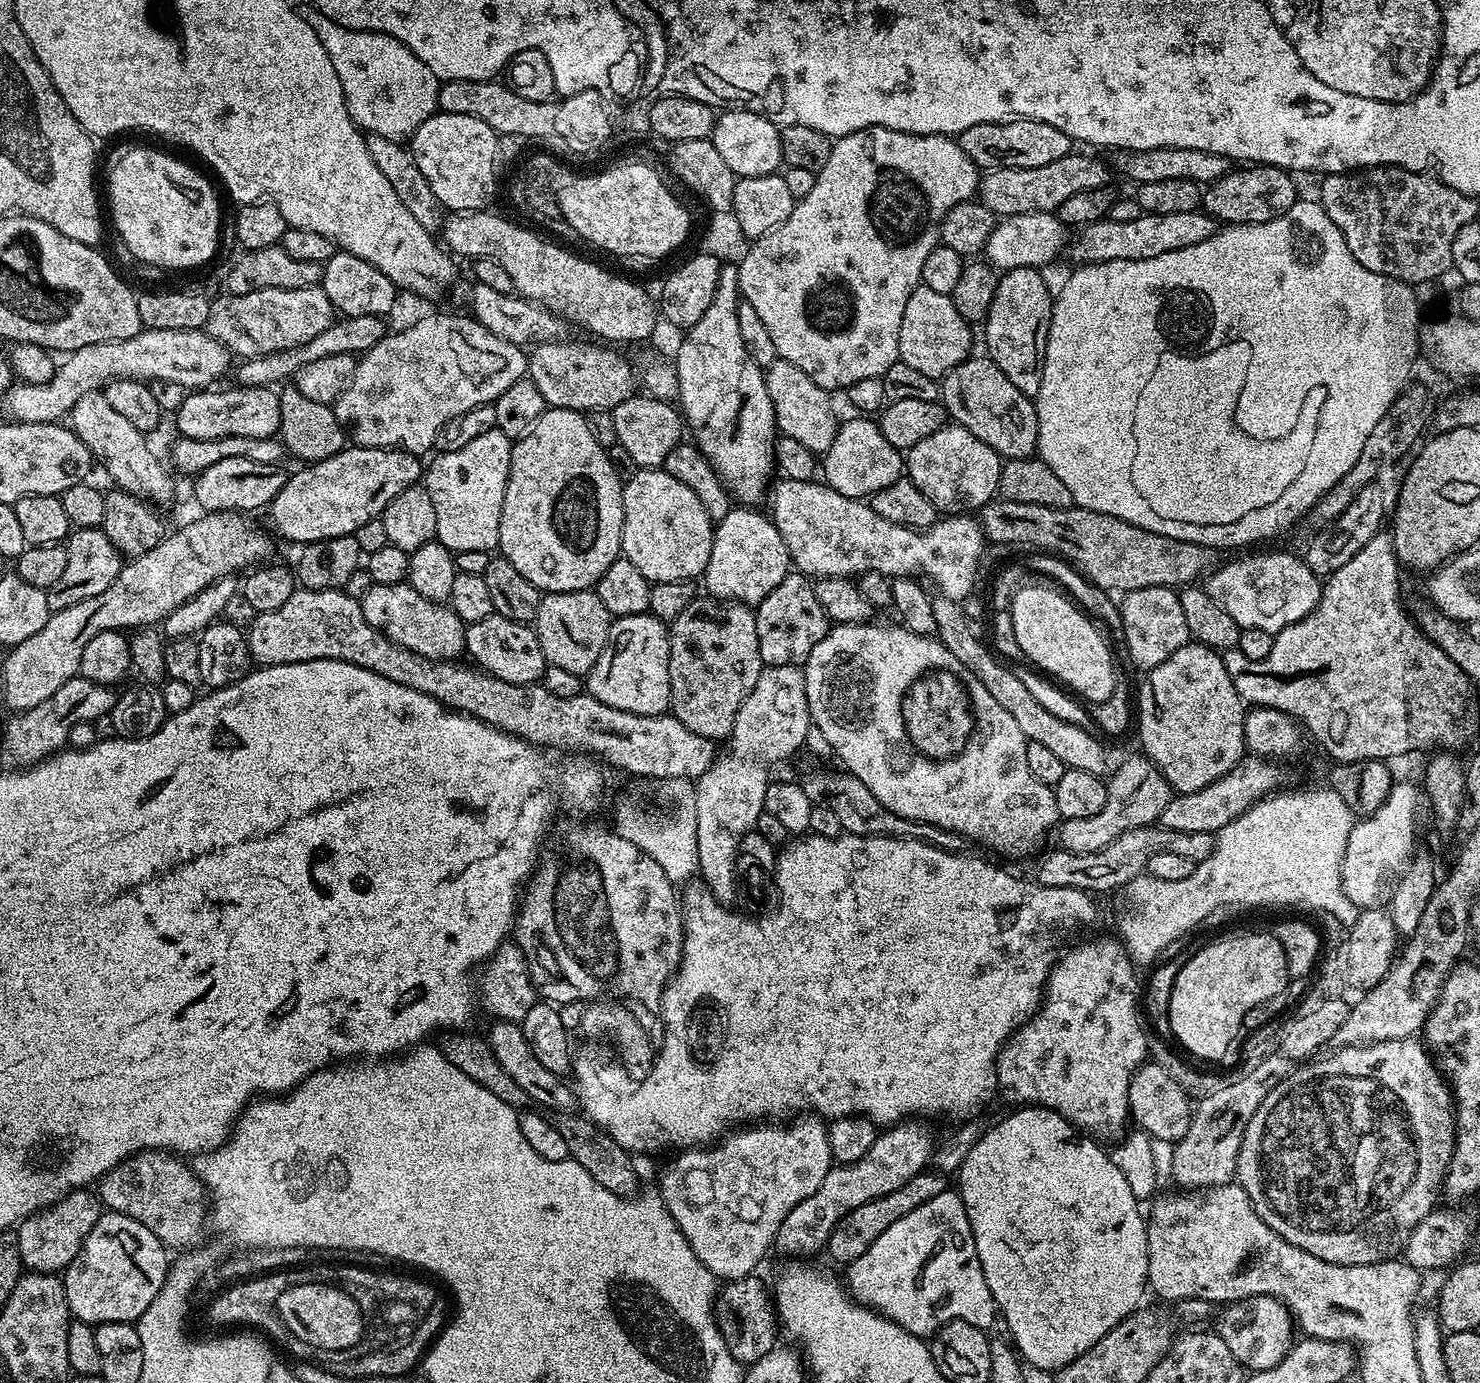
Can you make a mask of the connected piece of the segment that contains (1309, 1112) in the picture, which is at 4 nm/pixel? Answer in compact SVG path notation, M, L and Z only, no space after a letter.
M1420 1038L1387 1040L1386 1042L1374 1042L1373 1044L1357 1044L1354 1048L1337 1048L1331 1054L1333 1056L1328 1056L1325 1060L1316 1058L1311 1062L1301 1063L1299 1067L1289 1072L1287 1076L1277 1080L1274 1090L1270 1090L1270 1094L1266 1094L1266 1098L1262 1098L1262 1106L1258 1106L1258 1110L1254 1110L1254 1118L1250 1118L1250 1122L1244 1131L1242 1146L1238 1150L1235 1179L1246 1190L1246 1194L1250 1198L1254 1210L1262 1218L1262 1222L1266 1222L1266 1226L1270 1226L1282 1238L1286 1238L1286 1242L1290 1242L1294 1246L1298 1246L1302 1250L1306 1250L1310 1254L1322 1258L1322 1262L1334 1262L1335 1264L1381 1264L1384 1260L1391 1260L1401 1255L1404 1243L1410 1238L1414 1226L1418 1226L1418 1222L1422 1222L1422 1218L1426 1218L1426 1214L1433 1212L1437 1207L1436 1199L1441 1199L1444 1176L1448 1172L1450 1158L1454 1154L1454 1146L1456 1145L1456 1121L1454 1119L1452 1089L1446 1083L1446 1077L1440 1071L1431 1051L1426 1047L1423 1039Z

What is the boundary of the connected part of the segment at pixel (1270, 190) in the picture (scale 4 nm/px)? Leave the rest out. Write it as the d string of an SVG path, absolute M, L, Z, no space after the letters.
M1240 166L1226 176L1220 176L1217 180L1209 183L1202 192L1202 208L1209 216L1215 216L1217 221L1225 225L1234 224L1261 224L1270 222L1274 218L1287 214L1290 206L1296 203L1298 193L1296 193L1296 184L1291 175L1285 169L1273 168L1271 166Z

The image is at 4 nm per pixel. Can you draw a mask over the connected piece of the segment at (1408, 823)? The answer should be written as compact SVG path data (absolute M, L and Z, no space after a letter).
M1396 782L1375 813L1353 823L1340 877L1344 883L1344 893L1357 908L1379 908L1391 900L1394 885L1401 879L1417 851L1416 827L1424 814L1426 816L1425 793L1412 784Z

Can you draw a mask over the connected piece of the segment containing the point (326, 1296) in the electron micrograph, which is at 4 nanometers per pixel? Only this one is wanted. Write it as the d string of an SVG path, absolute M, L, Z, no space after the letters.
M290 1285L277 1300L275 1311L301 1345L309 1344L312 1350L343 1352L352 1350L366 1332L366 1317L350 1294L334 1285Z

